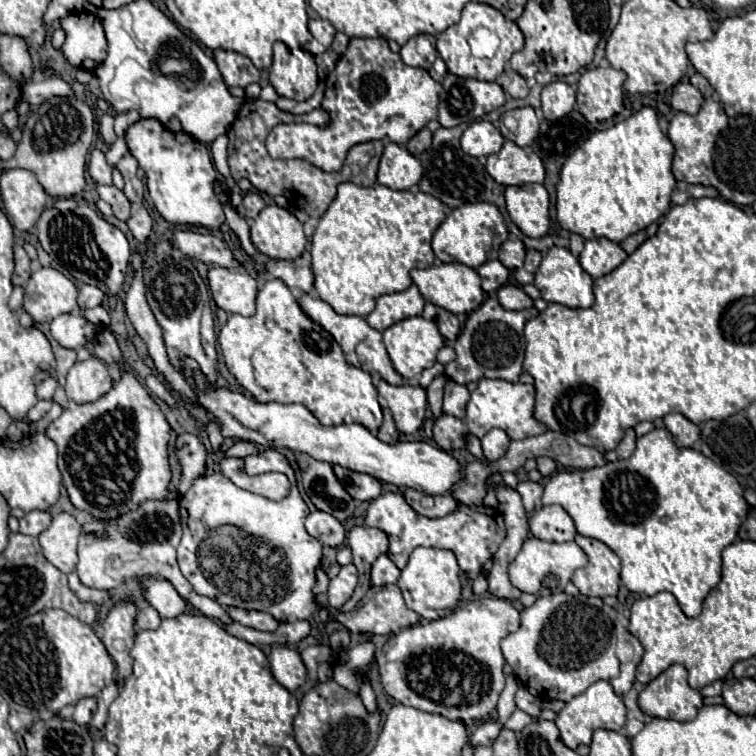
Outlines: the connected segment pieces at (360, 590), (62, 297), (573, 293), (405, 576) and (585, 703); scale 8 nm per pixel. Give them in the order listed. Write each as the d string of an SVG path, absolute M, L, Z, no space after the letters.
M355 526L349 532L349 548L353 552L353 564L359 570L359 584L353 592L353 598L341 608L341 612L347 612L351 608L355 608L355 604L365 596L365 592L371 586L369 580L369 570L373 560L377 560L377 556L385 554L389 544L387 544L387 534L379 528L369 528L369 526Z
M39 268L25 286L23 308L37 324L51 322L55 316L77 308L77 288L61 272Z
M553 246L545 254L535 272L535 286L545 302L569 308L589 308L595 302L591 276L567 248Z
M415 548L409 556L407 566L401 570L397 584L403 592L407 606L427 620L439 620L449 616L461 600L461 570L455 554L449 550Z
M597 680L593 682L587 692L575 696L571 702L567 702L567 706L557 714L557 728L561 732L561 740L565 742L567 748L577 748L579 744L591 744L591 736L597 728L605 728L605 730L623 730L625 726L625 716L627 716L627 708L621 700L621 696L617 696L611 688L611 684L607 680Z

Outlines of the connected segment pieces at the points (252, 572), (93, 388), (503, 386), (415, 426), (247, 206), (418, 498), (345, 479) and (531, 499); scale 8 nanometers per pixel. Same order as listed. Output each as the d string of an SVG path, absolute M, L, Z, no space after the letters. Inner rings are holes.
M263 450L257 456L245 456L243 460L249 476L265 472L285 472L291 476L291 494L273 502L235 486L229 490L219 490L217 486L215 490L215 486L195 486L193 482L193 486L179 496L183 538L177 548L177 560L181 572L197 594L213 598L221 606L263 610L279 622L307 620L317 610L313 586L315 566L321 560L323 546L317 538L309 536L303 526L309 508L297 490L295 472L287 458L275 450ZM223 524L237 526L237 532L229 534L237 546L215 546L211 542L213 528ZM259 540L265 540L269 548L259 548Z
M91 356L85 362L73 364L73 368L67 374L65 392L73 402L87 404L107 394L111 386L113 386L113 380L109 376L105 362Z
M483 378L477 382L477 388L471 392L471 400L467 404L467 428L477 438L485 436L491 428L501 428L511 440L537 436L537 434L547 432L547 428L533 416L533 408L535 408L533 384L521 384L521 382L511 384L505 380Z
M381 380L377 390L387 400L395 426L401 434L413 434L421 428L427 410L427 394L421 386L391 386Z
M249 192L249 194L243 198L239 212L241 212L247 220L253 220L253 218L257 218L257 214L263 210L263 206L265 206L265 200L263 200L257 192Z
M407 488L403 492L403 496L415 512L419 512L421 516L427 516L427 518L447 516L447 514L455 512L459 506L459 502L453 500L451 496L429 496L429 494L411 490L411 488Z
M333 466L333 472L335 472L337 480L341 480L341 486L355 500L361 500L361 502L373 500L383 492L383 484L373 476L365 476L361 472L353 472L353 470L341 468L341 466Z
M519 482L517 486L517 492L523 496L523 504L525 504L525 510L531 514L535 510L535 502L541 498L543 494L543 486L539 482Z

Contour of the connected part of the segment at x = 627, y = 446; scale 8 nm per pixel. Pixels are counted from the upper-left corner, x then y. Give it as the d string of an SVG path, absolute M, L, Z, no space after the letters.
M627 430L625 432L625 436L623 436L623 440L617 444L617 448L615 450L609 450L609 452L605 452L605 458L607 460L621 460L621 458L629 458L631 454L633 454L633 450L635 450L635 430Z

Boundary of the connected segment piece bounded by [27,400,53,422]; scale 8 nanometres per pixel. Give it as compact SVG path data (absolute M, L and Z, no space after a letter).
M39 400L39 402L29 410L29 416L27 416L27 418L29 418L31 422L37 422L37 420L51 408L51 404L53 404L53 400Z

